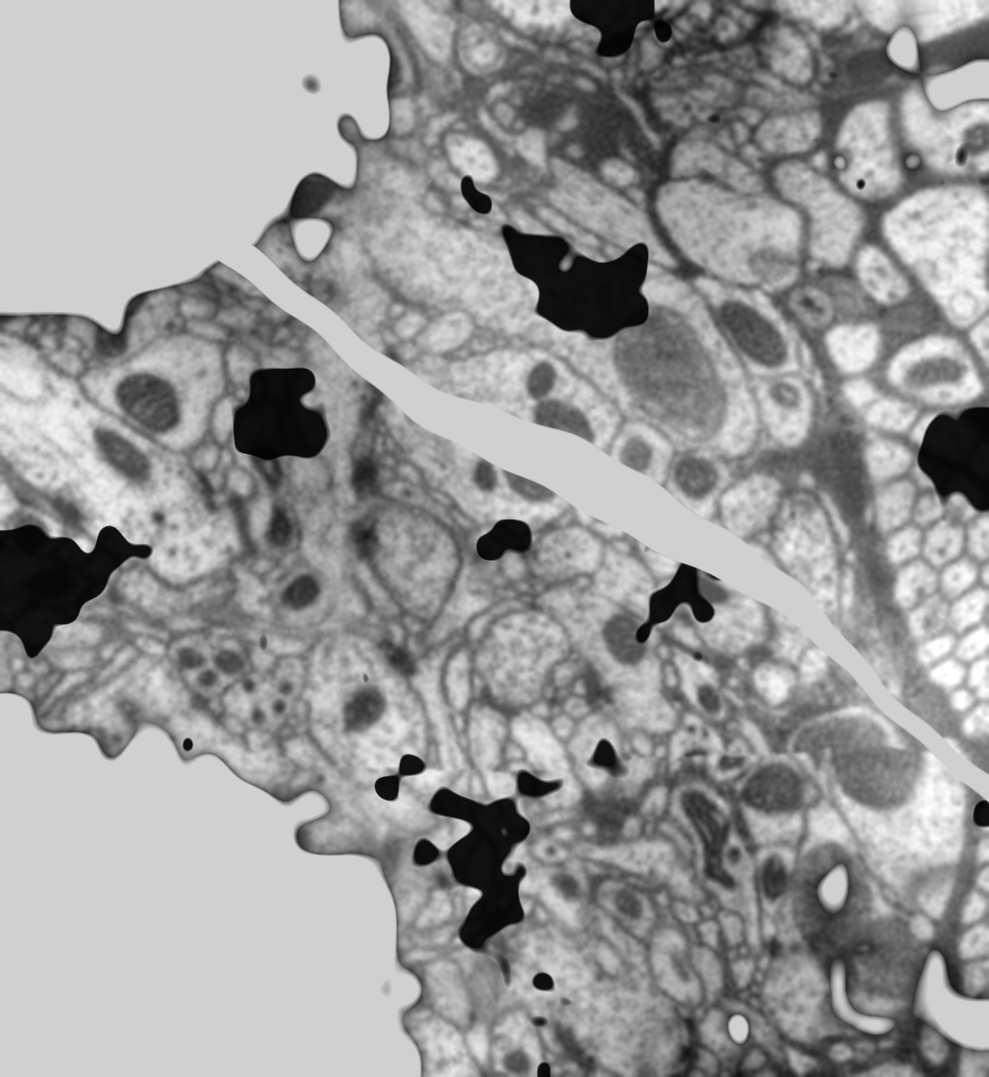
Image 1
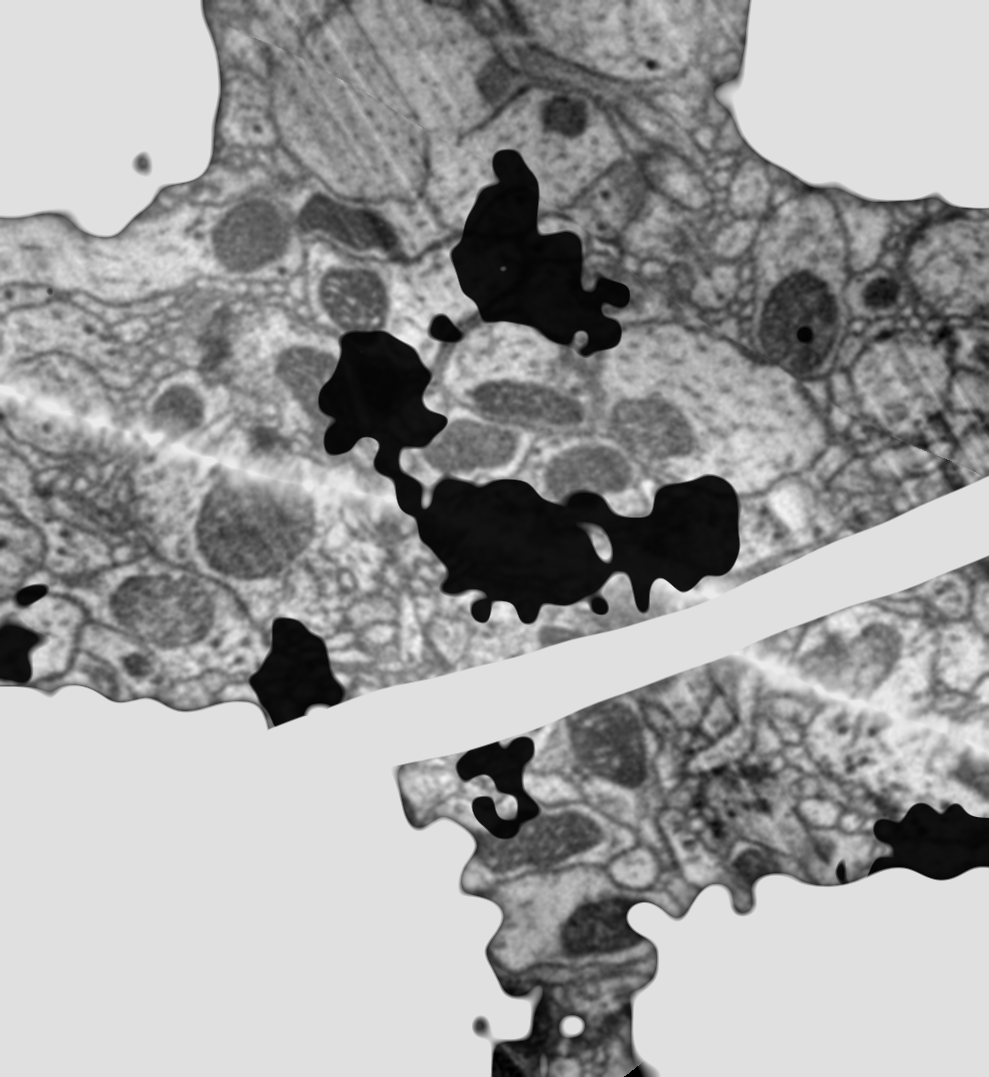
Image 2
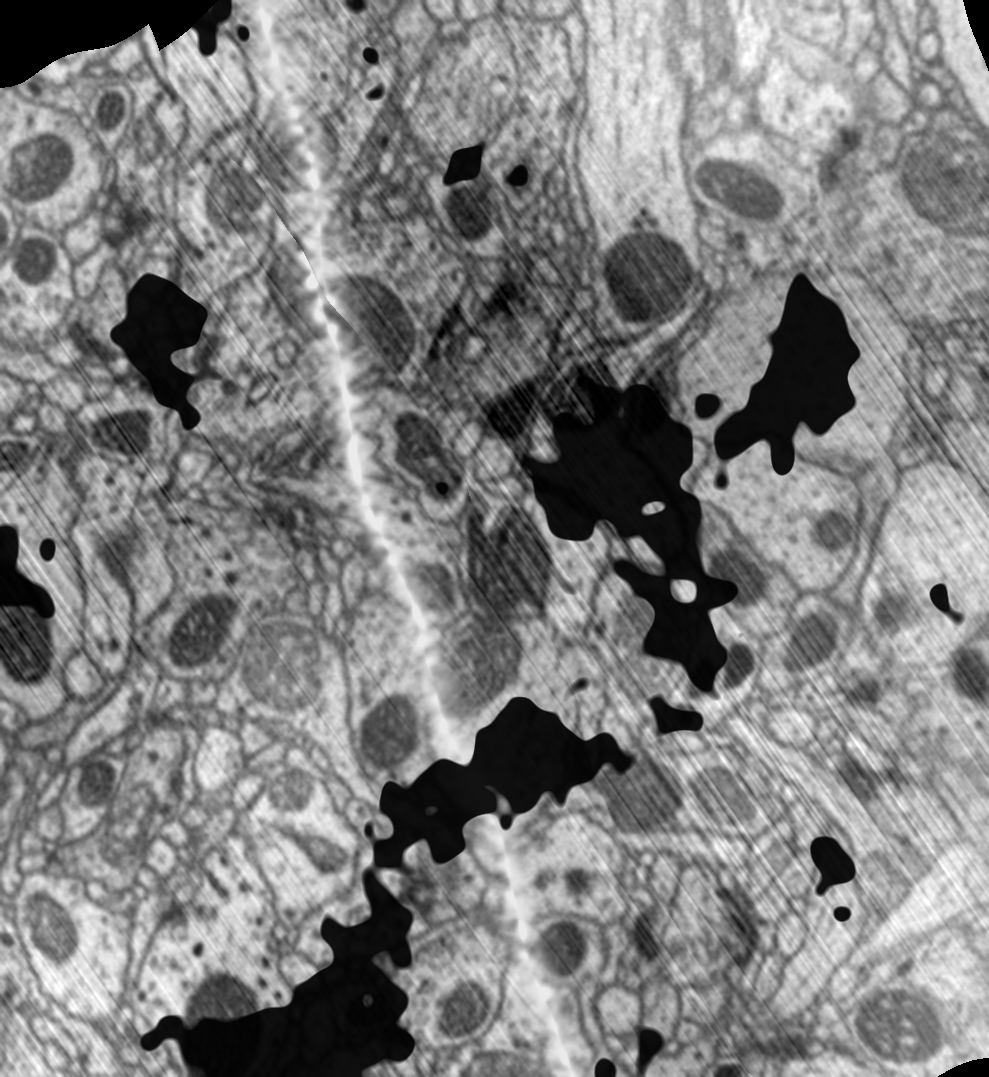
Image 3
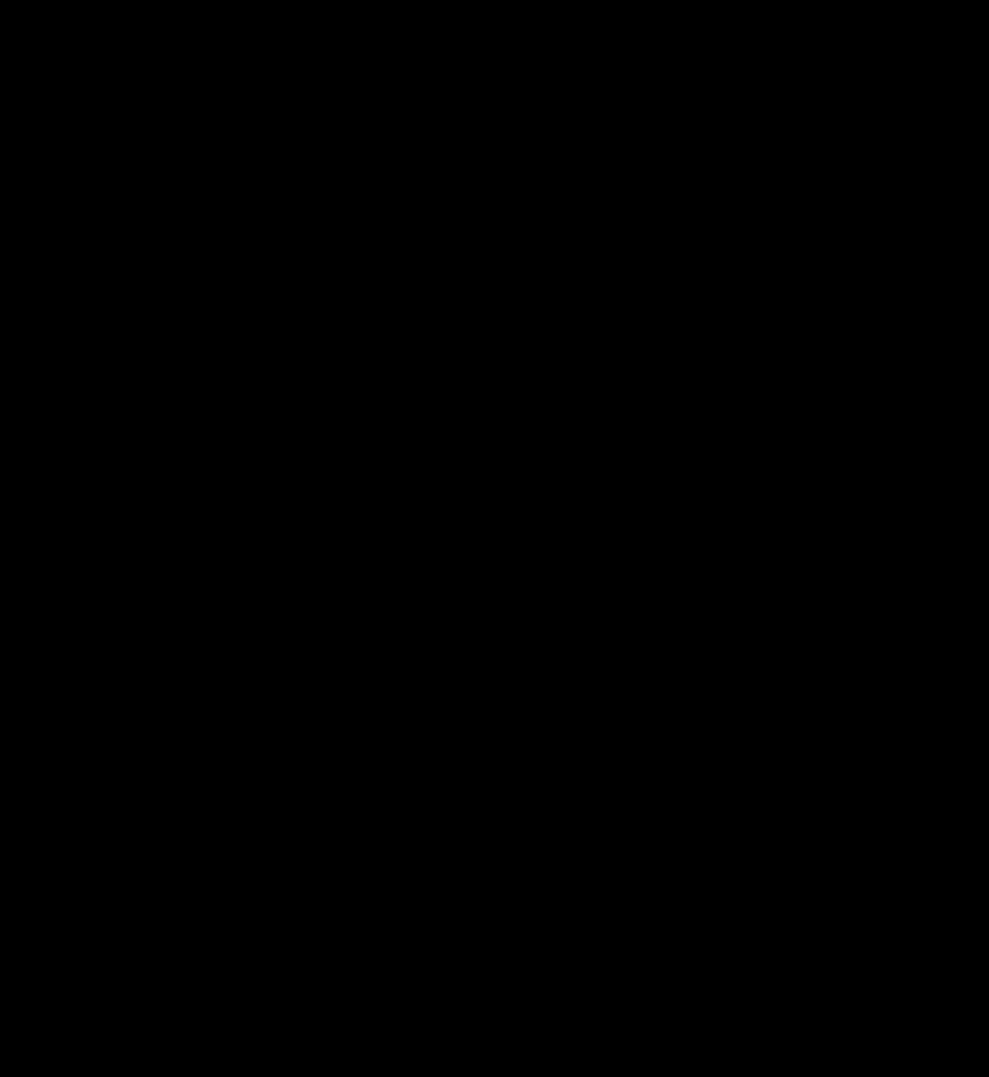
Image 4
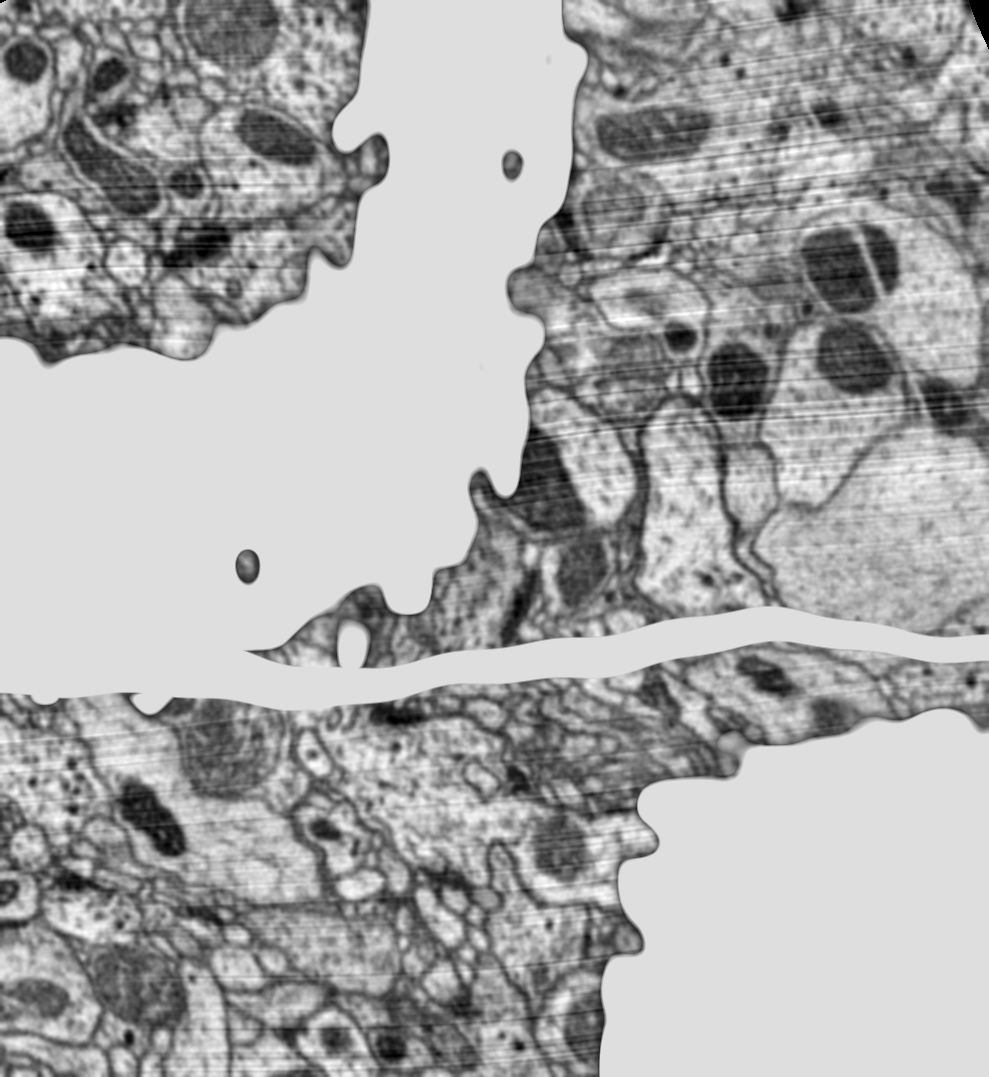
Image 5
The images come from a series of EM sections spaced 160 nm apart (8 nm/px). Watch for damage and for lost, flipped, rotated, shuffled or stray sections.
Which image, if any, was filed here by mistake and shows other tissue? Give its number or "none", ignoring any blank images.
1

